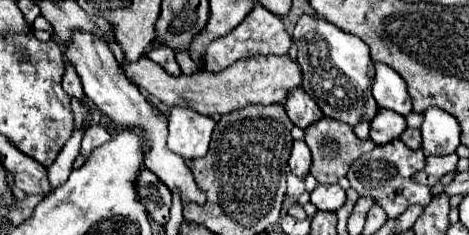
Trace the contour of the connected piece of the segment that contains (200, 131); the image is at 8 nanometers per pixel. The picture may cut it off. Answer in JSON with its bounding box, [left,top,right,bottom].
[169,106,215,160]

